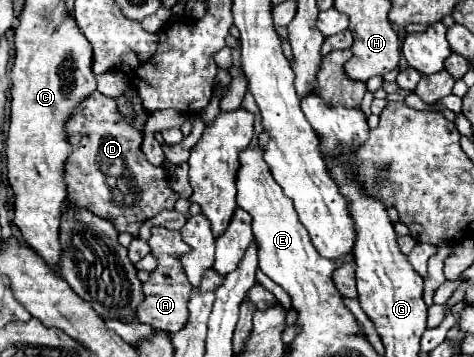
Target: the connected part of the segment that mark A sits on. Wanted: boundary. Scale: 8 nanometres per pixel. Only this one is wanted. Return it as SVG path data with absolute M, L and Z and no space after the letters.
M153 226L151 238L147 242L151 246L151 254L157 258L157 268L151 272L149 280L143 284L145 302L137 308L137 320L143 324L151 324L157 330L175 334L183 326L187 326L187 302L191 298L193 286L187 280L187 274L179 262L179 256L191 248L183 242L179 230L169 230L165 226Z

